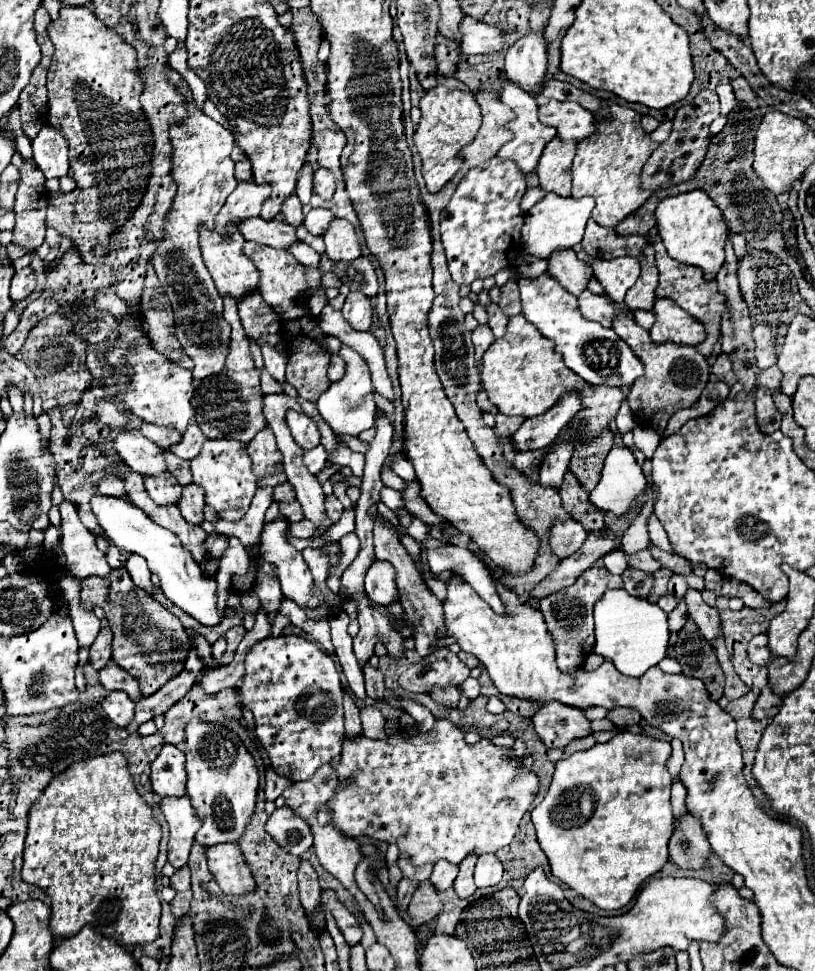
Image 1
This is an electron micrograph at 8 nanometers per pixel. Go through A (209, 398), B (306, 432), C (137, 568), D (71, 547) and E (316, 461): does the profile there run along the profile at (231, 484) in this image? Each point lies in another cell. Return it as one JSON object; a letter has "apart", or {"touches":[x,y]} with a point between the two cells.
{"A":{"touches":[228,438]},"B":"apart","C":"apart","D":"apart","E":"apart"}

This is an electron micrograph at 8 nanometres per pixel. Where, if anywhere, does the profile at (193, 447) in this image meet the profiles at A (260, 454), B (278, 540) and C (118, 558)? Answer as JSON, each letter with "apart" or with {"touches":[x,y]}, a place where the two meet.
{"A":"apart","B":"apart","C":"apart"}

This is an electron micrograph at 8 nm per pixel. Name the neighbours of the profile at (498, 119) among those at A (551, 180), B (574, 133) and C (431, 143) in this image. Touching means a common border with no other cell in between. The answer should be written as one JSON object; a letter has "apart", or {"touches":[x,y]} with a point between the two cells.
{"A":"apart","B":"apart","C":{"touches":[477,131]}}

